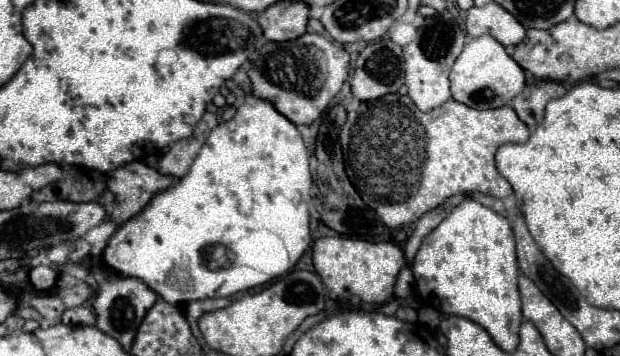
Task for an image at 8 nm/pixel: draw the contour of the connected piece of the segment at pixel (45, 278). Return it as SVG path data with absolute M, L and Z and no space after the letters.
M34 267L34 269L30 269L30 279L32 279L34 287L40 293L48 293L54 287L56 275L58 275L58 271L50 269L50 267Z

